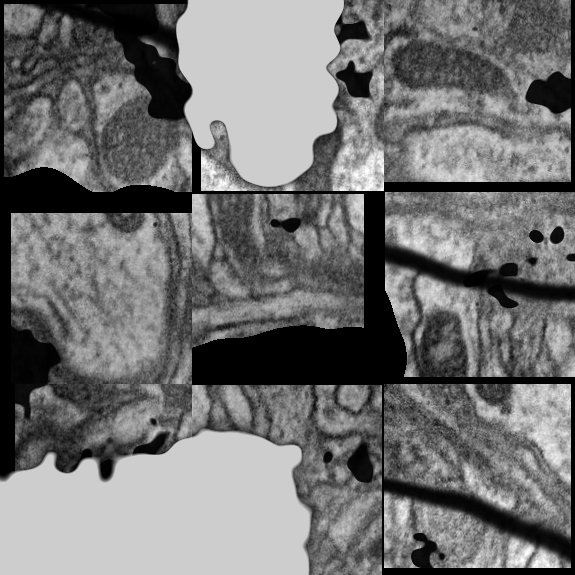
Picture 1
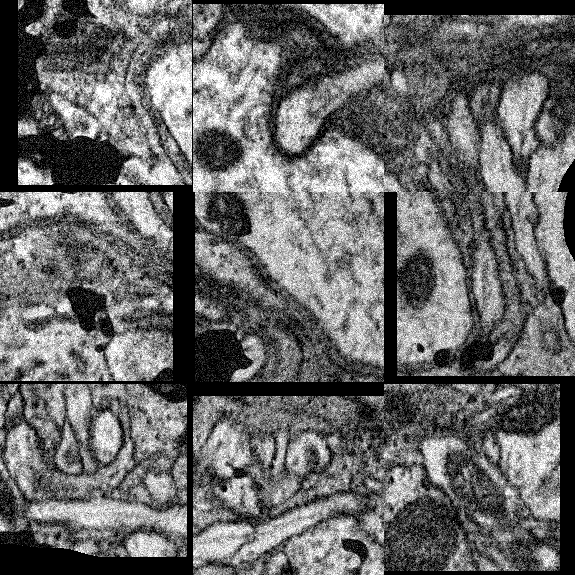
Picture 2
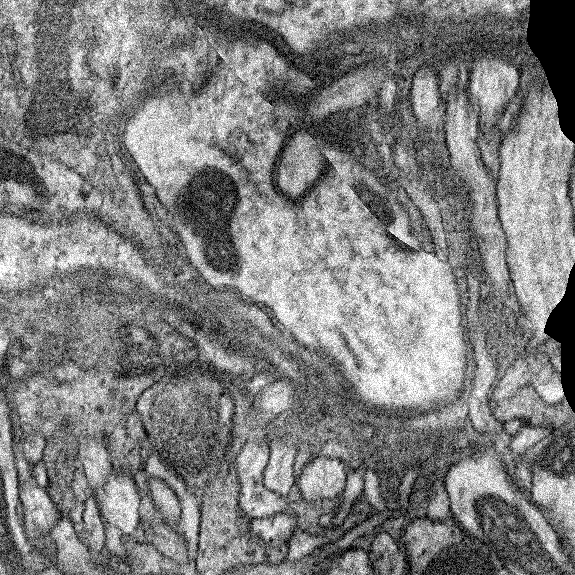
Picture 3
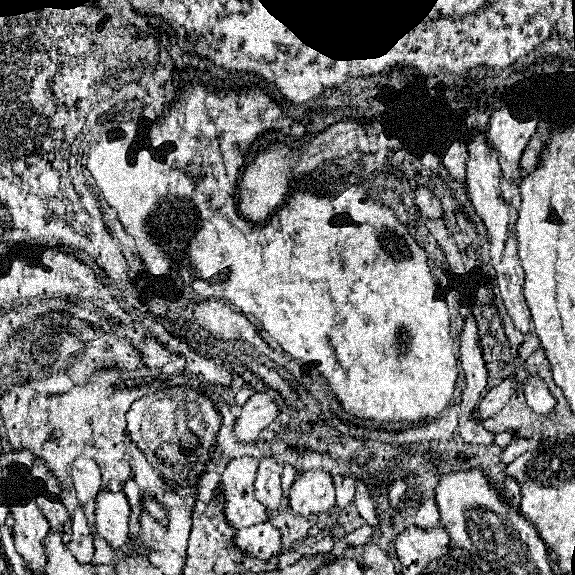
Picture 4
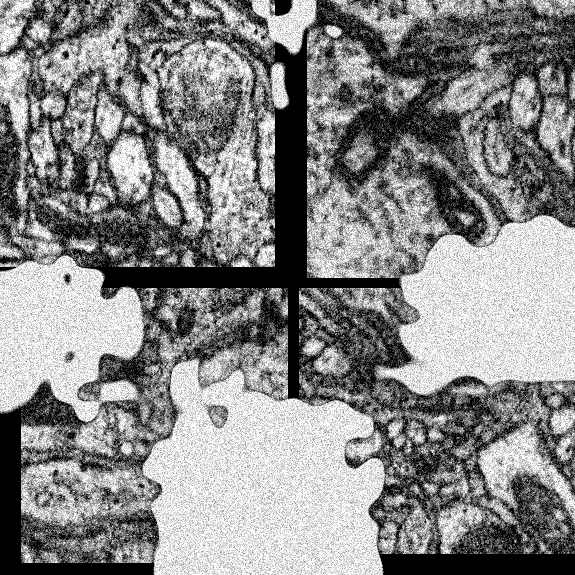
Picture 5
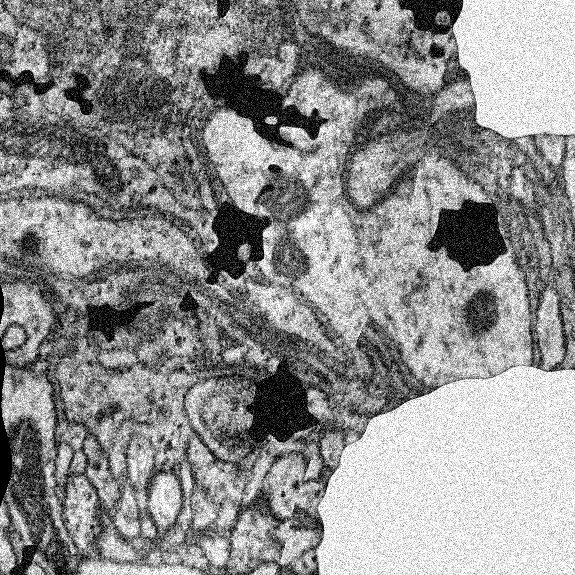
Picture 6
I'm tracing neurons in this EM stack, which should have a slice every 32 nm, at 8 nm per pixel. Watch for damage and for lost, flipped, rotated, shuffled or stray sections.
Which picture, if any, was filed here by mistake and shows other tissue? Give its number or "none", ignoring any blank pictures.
none

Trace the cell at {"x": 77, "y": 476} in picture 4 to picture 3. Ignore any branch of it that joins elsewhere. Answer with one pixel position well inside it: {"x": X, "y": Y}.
{"x": 95, "y": 460}

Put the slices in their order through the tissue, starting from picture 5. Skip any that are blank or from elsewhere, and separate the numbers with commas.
5, 1, 3, 4, 6, 2

